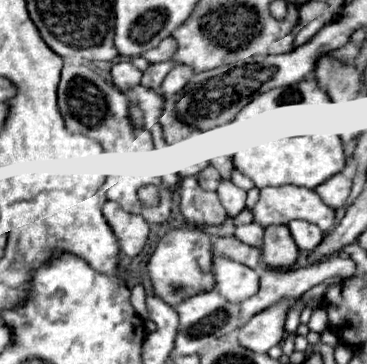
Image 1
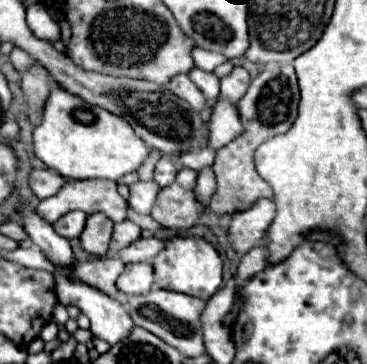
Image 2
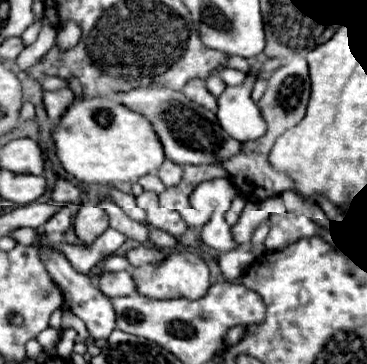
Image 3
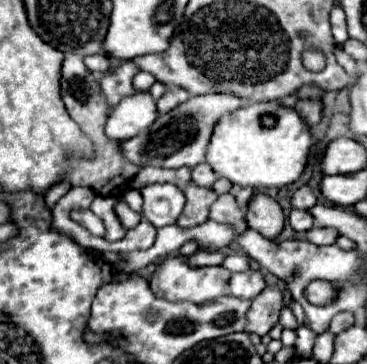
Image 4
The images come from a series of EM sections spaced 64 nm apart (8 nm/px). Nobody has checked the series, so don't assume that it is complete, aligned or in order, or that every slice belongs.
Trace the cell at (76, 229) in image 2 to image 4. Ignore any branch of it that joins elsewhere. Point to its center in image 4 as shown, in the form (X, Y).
(301, 221)

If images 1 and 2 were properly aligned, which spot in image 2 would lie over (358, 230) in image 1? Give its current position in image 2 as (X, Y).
(17, 219)

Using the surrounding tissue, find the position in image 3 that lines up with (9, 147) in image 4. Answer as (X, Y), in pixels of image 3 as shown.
(365, 146)

